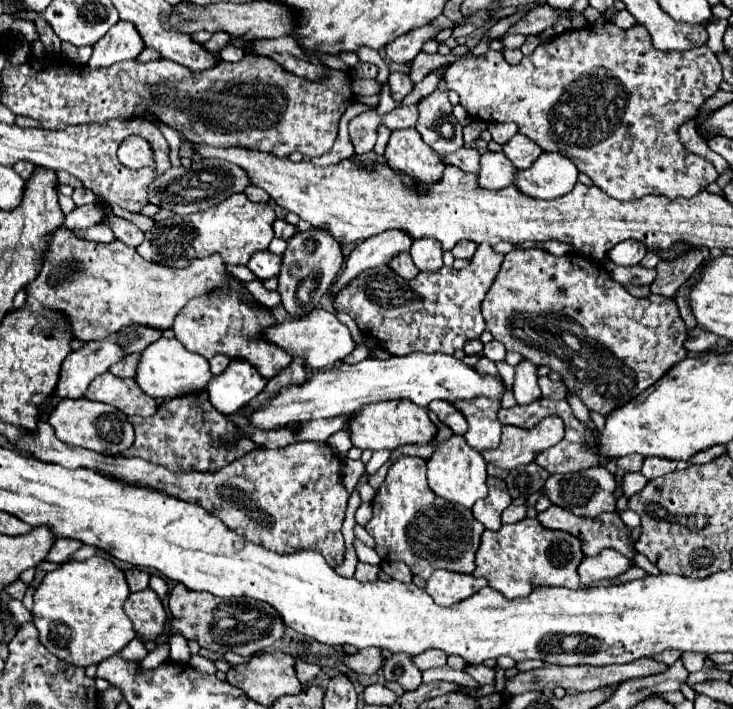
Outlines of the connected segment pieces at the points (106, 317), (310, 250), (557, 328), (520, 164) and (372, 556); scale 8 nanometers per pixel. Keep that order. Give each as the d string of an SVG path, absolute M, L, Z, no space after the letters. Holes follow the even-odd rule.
M59 227L47 243L47 253L37 279L27 285L25 309L29 309L31 313L43 311L43 309L63 313L69 321L69 329L73 337L81 341L91 341L91 339L103 339L103 335L111 335L113 331L119 331L121 327L127 327L127 325L147 325L155 329L169 329L171 323L175 321L175 315L193 297L205 295L219 287L235 287L251 299L245 287L225 271L225 263L219 259L219 255L193 259L187 269L169 269L169 267L159 267L151 261L145 261L135 247L129 247L121 241L111 241L111 243L85 241L85 239L77 239L69 229Z
M305 231L305 233L295 233L289 241L287 241L287 251L283 253L283 267L279 273L279 295L281 295L281 303L285 307L287 313L297 315L297 317L305 317L309 315L317 305L319 299L329 291L331 283L337 279L339 271L343 265L343 253L341 253L341 245L331 239L331 235L327 235L327 231ZM311 277L317 283L317 289L311 293L311 301L307 305L299 305L297 303L297 289L303 283L303 279Z
M537 247L509 251L483 299L481 311L493 339L501 341L507 351L521 353L523 359L537 365L549 365L563 377L567 389L581 397L589 411L601 415L609 415L615 407L643 393L689 355L685 349L687 327L673 299L659 295L637 299L619 287L619 283L607 279L607 271L601 263L591 263L591 259L583 259L579 253L555 257Z
M515 135L507 145L503 145L503 153L511 159L511 163L517 169L527 169L527 167L531 167L537 161L537 157L543 151L541 151L539 145L535 145L525 135Z
M355 539L355 551L357 551L359 561L367 561L367 563L373 563L373 565L379 565L381 563L381 557L375 553L375 549L369 549L359 539Z

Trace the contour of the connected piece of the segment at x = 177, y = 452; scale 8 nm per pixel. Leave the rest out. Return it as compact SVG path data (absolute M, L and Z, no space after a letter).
M205 393L201 395L183 395L159 405L159 409L169 409L167 413L157 411L153 417L129 417L129 423L135 430L135 442L124 452L127 457L141 457L151 463L163 465L169 471L219 471L227 463L239 459L243 453L255 449L255 443L243 439L239 447L223 449L219 447L219 435L233 431L233 423L211 407Z

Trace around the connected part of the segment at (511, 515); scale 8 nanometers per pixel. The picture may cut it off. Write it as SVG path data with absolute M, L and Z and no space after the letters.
M509 505L505 511L503 511L503 523L517 523L521 519L527 517L527 507L517 507L517 505Z

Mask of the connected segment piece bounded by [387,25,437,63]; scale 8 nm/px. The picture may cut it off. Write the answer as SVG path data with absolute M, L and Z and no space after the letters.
M433 25L409 31L407 35L401 35L399 39L395 39L387 45L387 57L393 63L409 63L421 51L423 43L429 39L435 39L435 35L437 35L437 29Z

